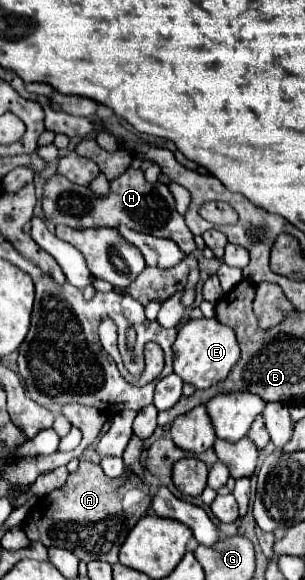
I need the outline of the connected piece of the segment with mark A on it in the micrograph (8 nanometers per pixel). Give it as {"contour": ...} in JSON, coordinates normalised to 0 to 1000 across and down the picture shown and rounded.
{"contour":[[[272,793],[259,810],[226,817],[207,841],[187,841],[121,862],[75,900],[75,914],[95,931],[121,931],[154,945],[187,941],[233,948],[272,969],[344,966],[377,972],[390,969],[384,955],[403,941],[403,931],[482,886],[489,872],[489,845],[436,814],[410,814],[390,824],[351,824],[318,797]]]}

